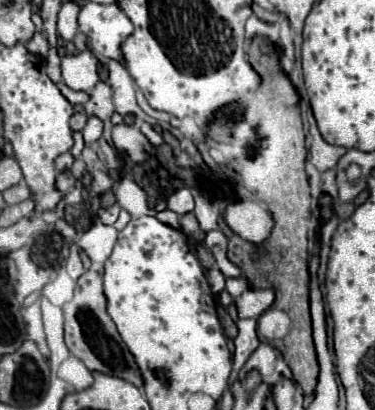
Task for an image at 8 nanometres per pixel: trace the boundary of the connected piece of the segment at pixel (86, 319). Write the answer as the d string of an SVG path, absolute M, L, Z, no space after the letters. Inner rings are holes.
M89 269L79 277L75 295L69 303L63 305L63 313L65 313L65 343L71 355L81 359L89 371L101 371L107 375L115 375L137 387L143 387L143 379L137 369L137 363L133 355L129 353L127 345L121 341L113 319L107 315L103 279L97 271Z

